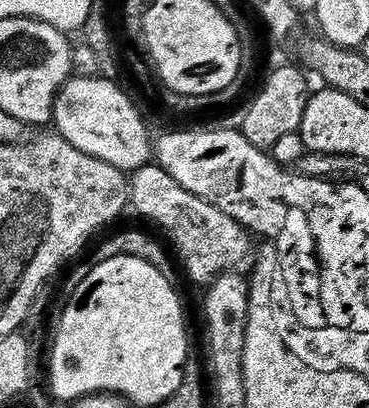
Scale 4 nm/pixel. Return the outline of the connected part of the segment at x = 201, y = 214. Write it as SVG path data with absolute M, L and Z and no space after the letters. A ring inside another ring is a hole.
M146 166L137 169L131 176L131 204L138 208L149 220L154 220L163 231L169 232L173 239L172 251L176 259L185 267L185 272L197 284L208 286L222 276L225 272L235 272L244 269L244 264L250 260L255 252L253 246L254 237L235 218L228 217L222 210L217 209L211 202L204 201L203 198L189 193L183 186L177 184L175 178L158 166Z

